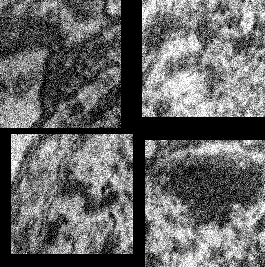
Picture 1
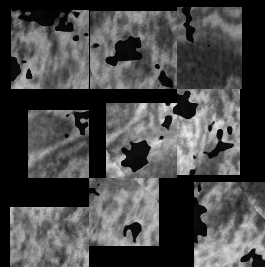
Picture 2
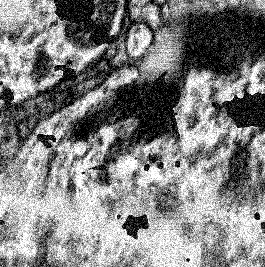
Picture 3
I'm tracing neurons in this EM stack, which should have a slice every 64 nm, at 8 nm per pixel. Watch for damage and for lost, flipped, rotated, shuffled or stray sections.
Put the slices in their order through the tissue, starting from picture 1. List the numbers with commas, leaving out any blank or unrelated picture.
1, 3, 2

